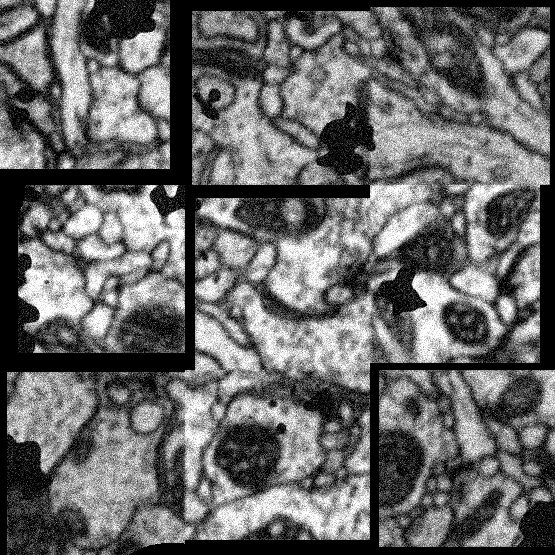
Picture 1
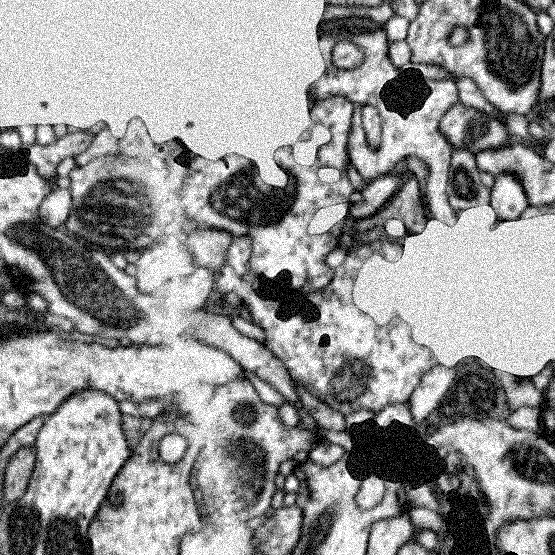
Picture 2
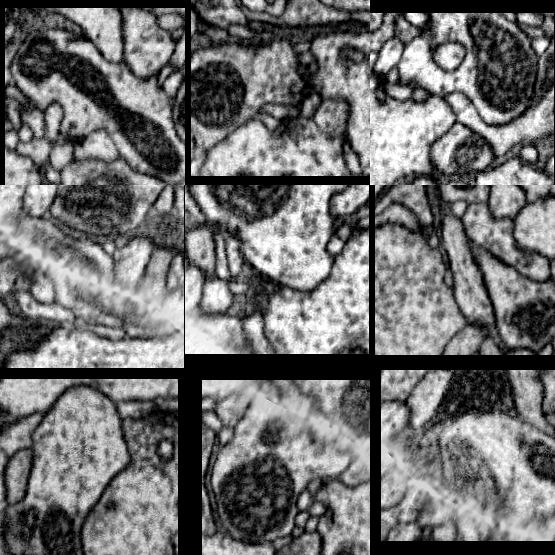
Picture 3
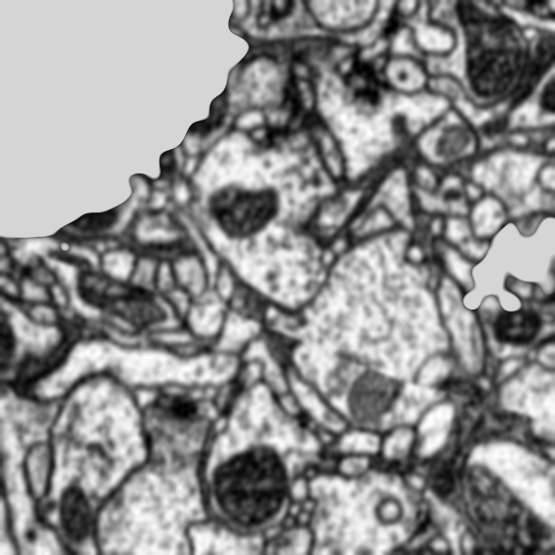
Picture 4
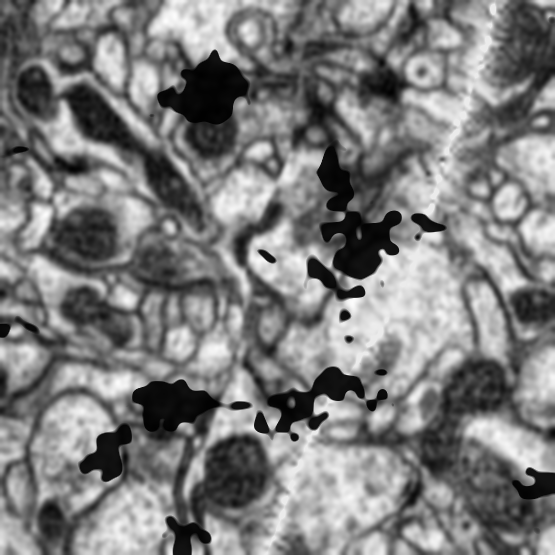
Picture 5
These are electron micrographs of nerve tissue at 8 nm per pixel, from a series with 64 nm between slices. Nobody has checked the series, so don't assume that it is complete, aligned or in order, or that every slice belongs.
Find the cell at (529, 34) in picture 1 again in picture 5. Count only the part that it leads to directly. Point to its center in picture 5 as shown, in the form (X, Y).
(122, 298)

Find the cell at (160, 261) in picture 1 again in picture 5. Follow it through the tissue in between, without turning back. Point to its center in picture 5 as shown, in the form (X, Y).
(114, 181)

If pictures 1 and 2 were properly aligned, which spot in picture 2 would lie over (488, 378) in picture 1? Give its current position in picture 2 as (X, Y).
(313, 371)

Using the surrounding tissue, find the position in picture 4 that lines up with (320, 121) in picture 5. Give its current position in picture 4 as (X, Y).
(303, 124)

